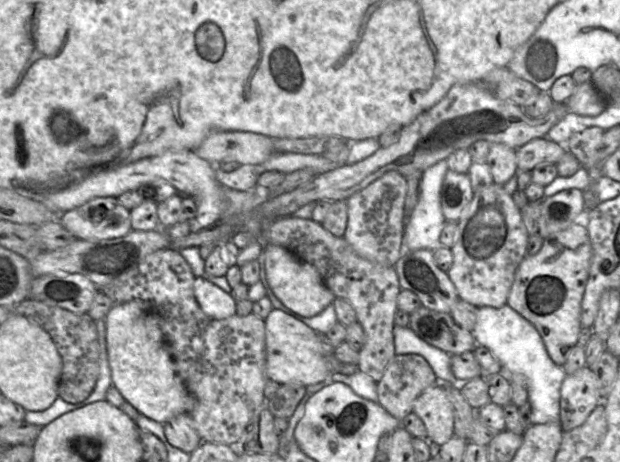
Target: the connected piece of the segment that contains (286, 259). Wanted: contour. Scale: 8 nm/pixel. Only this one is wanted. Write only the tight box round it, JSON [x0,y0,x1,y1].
[265,244,335,317]

